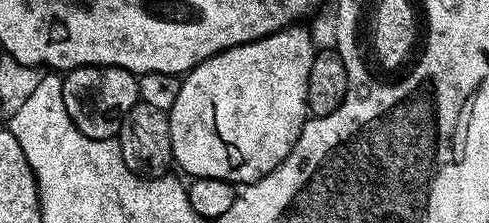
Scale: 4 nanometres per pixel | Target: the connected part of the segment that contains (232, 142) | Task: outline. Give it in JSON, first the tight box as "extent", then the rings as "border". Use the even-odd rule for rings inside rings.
{"extent":[168,26,316,186],"border":[[[291,26],[282,28],[270,36],[224,50],[220,54],[200,62],[191,72],[185,73],[181,77],[180,95],[176,98],[176,106],[172,106],[172,110],[168,115],[170,118],[173,163],[177,166],[179,164],[187,172],[187,177],[220,178],[235,186],[245,186],[247,184],[254,184],[260,178],[264,178],[272,170],[276,170],[276,166],[280,166],[280,162],[284,162],[284,158],[288,158],[292,146],[296,146],[296,138],[300,138],[300,130],[304,130],[308,119],[308,109],[306,107],[308,70],[312,70],[312,62],[314,61],[316,51],[316,43],[314,44],[313,38],[310,37],[309,30],[302,27]]]}

